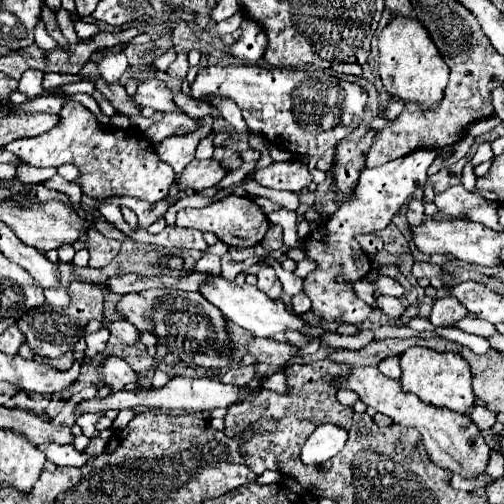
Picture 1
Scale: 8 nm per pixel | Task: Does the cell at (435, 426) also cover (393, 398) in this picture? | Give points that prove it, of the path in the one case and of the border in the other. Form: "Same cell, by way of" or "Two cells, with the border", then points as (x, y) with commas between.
Same cell, by way of (413, 412)

